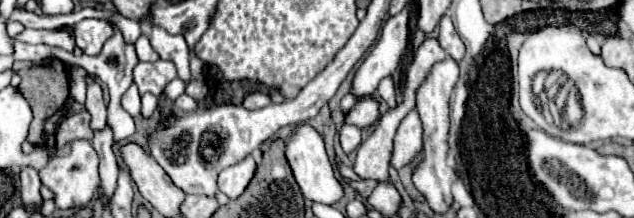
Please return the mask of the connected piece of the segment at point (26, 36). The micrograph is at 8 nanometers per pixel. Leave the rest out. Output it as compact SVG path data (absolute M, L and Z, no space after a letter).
M57 27L57 29L25 29L21 35L17 35L19 41L25 43L43 43L43 45L53 45L61 47L65 51L73 51L75 47L75 31L73 27Z

